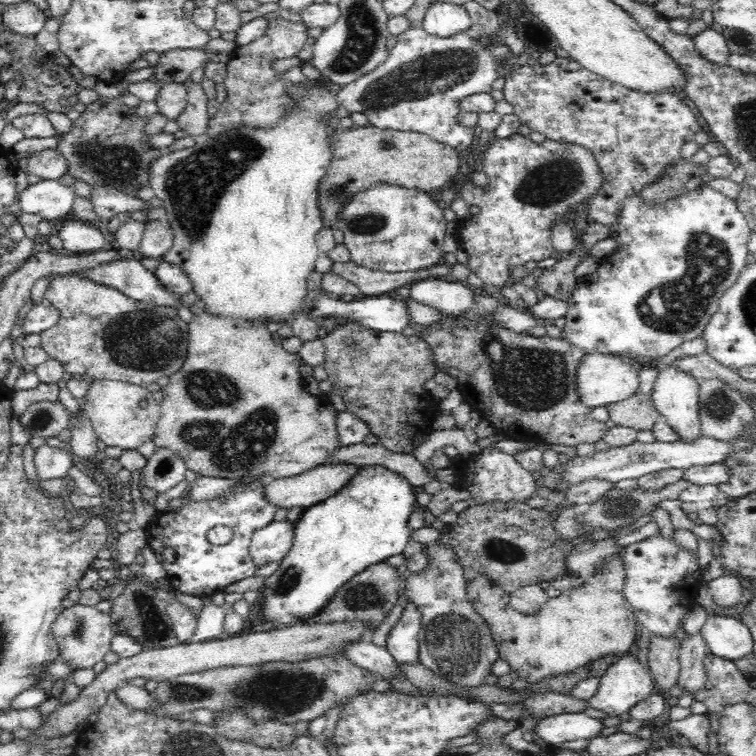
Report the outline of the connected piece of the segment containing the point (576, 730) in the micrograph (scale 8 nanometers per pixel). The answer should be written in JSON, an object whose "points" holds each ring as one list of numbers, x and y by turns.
{"points":[[564,713,540,720,535,734,543,742,557,746,562,742,594,738,604,726,601,721,582,713]]}

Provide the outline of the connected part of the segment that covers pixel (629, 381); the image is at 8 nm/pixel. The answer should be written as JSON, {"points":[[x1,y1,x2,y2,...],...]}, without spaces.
{"points":[[586,354,576,374,576,389,579,390,580,403,592,409,608,407,610,404,628,400,639,392,638,365,626,364,619,357,604,354]]}

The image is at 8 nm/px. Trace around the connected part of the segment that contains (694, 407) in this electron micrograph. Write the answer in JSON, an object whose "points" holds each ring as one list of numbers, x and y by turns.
{"points":[[662,365,659,370,658,379,653,387,651,398,655,410,666,418,668,425,677,432,678,441,692,441,701,436,699,420,700,410,700,380,692,377,690,373,680,370,677,366]]}

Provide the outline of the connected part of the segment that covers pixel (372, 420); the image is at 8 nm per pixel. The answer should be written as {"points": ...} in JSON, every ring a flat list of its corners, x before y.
{"points":[[342,322,330,334,321,338,325,345,324,369,332,384,331,393,342,397,346,411,356,415,369,426,369,431,380,439,389,451,413,453,429,429,426,421,439,414,438,401,428,396,425,384,439,372,432,348,416,333,404,336,400,332,380,332,357,326,356,323]]}

